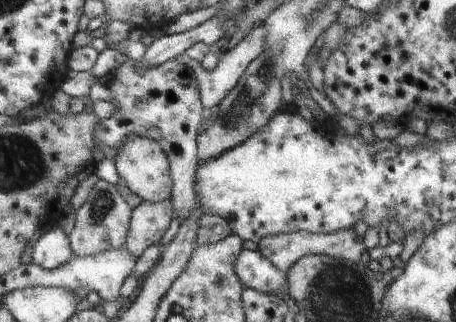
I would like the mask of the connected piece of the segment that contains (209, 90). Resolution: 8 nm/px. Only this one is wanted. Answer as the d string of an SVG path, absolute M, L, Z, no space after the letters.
M263 24L258 27L253 27L249 31L249 35L246 35L234 48L230 49L230 51L228 49L224 51L224 55L220 57L220 61L214 71L206 71L206 69L201 66L200 61L188 57L185 52L175 57L177 61L185 64L193 71L193 77L196 77L196 81L198 81L197 90L199 91L199 97L203 107L210 109L211 107L219 105L222 99L224 99L224 96L238 83L240 76L244 73L248 64L252 60L255 60L256 57L262 53L264 47L266 47L264 37L266 37L266 27L264 27Z

